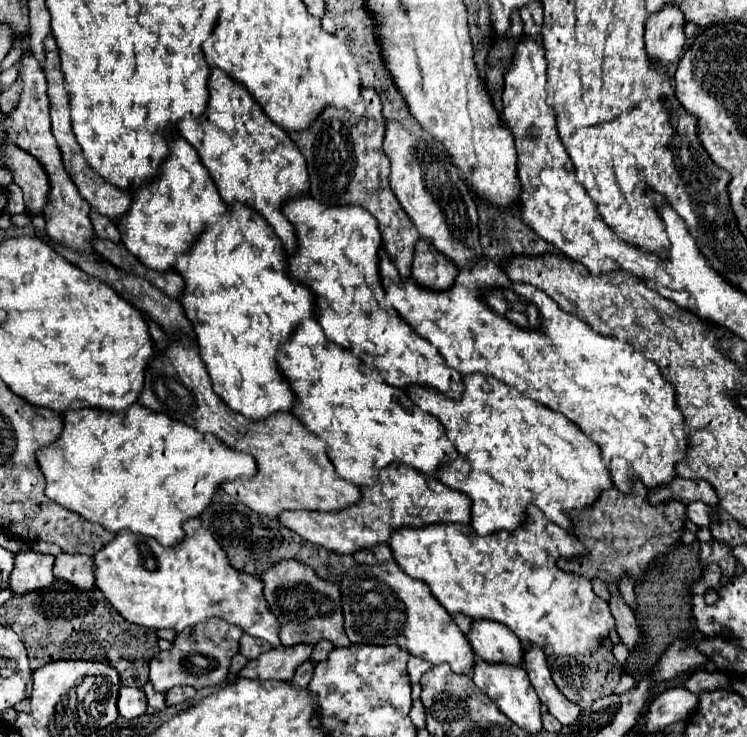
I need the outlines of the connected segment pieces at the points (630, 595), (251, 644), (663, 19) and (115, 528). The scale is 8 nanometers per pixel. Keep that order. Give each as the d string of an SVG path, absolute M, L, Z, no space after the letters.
M624 578L624 580L618 584L618 588L620 588L620 594L622 594L622 598L626 600L626 604L628 604L632 610L636 610L636 594L634 594L634 582L632 582L630 578Z
M242 636L242 640L240 640L240 654L242 656L246 656L248 660L254 660L254 658L258 658L262 652L266 652L266 650L270 650L270 644L266 644L264 640L258 640L258 638L254 638L254 636Z
M674 6L662 8L646 20L646 52L658 68L668 68L684 52L684 20Z
M138 402L126 412L106 412L98 408L66 412L62 436L52 446L38 450L38 464L46 478L46 496L50 496L50 500L84 516L88 522L102 524L110 532L138 532L156 538L166 548L174 548L184 540L182 524L190 518L198 518L210 506L220 484L236 478L254 478L258 470L252 454L232 450L214 434L200 434Z

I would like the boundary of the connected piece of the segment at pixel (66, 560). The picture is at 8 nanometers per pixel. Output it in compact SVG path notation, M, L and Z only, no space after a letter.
M58 554L54 562L54 576L74 584L80 590L96 588L94 560L82 554Z

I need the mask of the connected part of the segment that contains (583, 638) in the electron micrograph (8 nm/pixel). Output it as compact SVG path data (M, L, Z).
M534 512L532 524L518 528L514 536L498 532L498 536L482 538L470 526L464 524L436 524L424 528L400 528L390 540L396 564L412 578L428 584L430 592L450 614L464 614L472 620L494 620L506 624L524 646L540 646L546 656L574 656L592 654L602 646L610 632L616 630L616 620L608 602L592 592L590 580L582 580L574 574L566 574L556 566L558 558L582 556L584 544L574 534L542 520L540 512Z

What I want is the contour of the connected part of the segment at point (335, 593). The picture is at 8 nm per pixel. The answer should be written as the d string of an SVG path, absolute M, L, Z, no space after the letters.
M278 564L262 576L264 596L274 608L282 628L280 640L284 646L294 644L316 644L320 640L330 640L334 646L350 646L350 640L344 632L344 616L342 616L342 596L336 584L320 580L312 568L304 564Z

